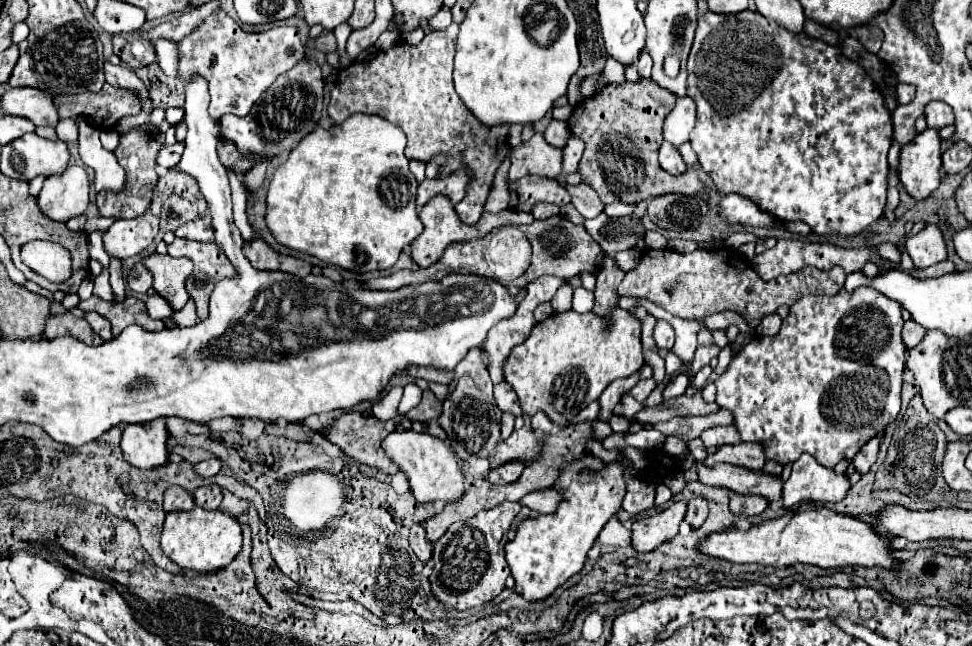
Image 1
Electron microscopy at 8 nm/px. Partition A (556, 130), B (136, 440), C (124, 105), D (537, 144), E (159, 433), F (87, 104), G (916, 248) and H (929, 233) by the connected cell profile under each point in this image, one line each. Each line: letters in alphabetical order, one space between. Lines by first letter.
A
B E
C F
D
G H

